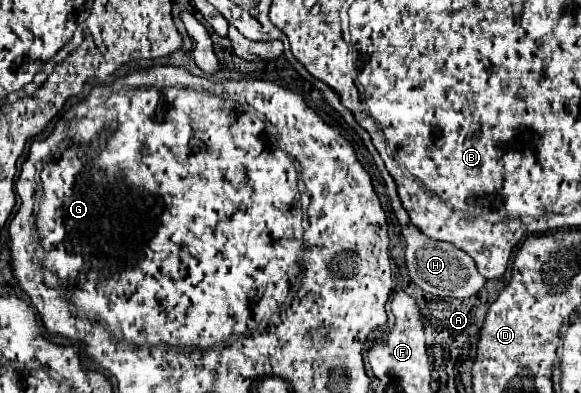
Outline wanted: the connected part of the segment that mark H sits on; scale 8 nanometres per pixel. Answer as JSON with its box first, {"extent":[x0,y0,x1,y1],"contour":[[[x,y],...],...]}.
{"extent":[381,170,485,300],"contour":[[[387,170],[381,176],[387,184],[387,196],[391,198],[391,206],[393,206],[393,212],[397,216],[397,222],[401,224],[401,234],[403,234],[403,240],[405,240],[405,262],[407,262],[411,282],[415,286],[419,286],[427,296],[433,296],[433,298],[459,298],[459,300],[463,300],[463,298],[475,296],[483,288],[485,278],[477,272],[473,258],[469,254],[465,254],[463,250],[455,248],[453,244],[431,240],[423,232],[419,234],[415,230],[415,226],[411,224],[409,214],[405,212],[405,208],[401,208],[393,178],[389,176]]]}

